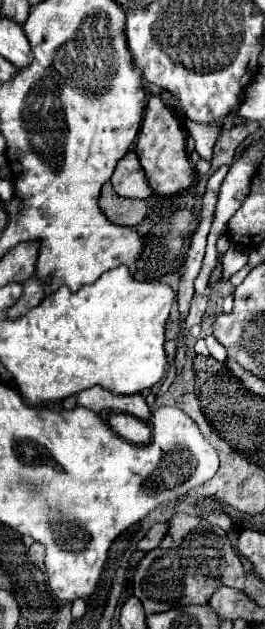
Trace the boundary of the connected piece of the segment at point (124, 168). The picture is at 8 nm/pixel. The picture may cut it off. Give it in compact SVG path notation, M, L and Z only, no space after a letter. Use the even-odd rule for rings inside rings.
M129 150L117 162L115 172L111 176L111 184L113 184L113 190L121 194L121 198L147 198L153 194L133 150Z

